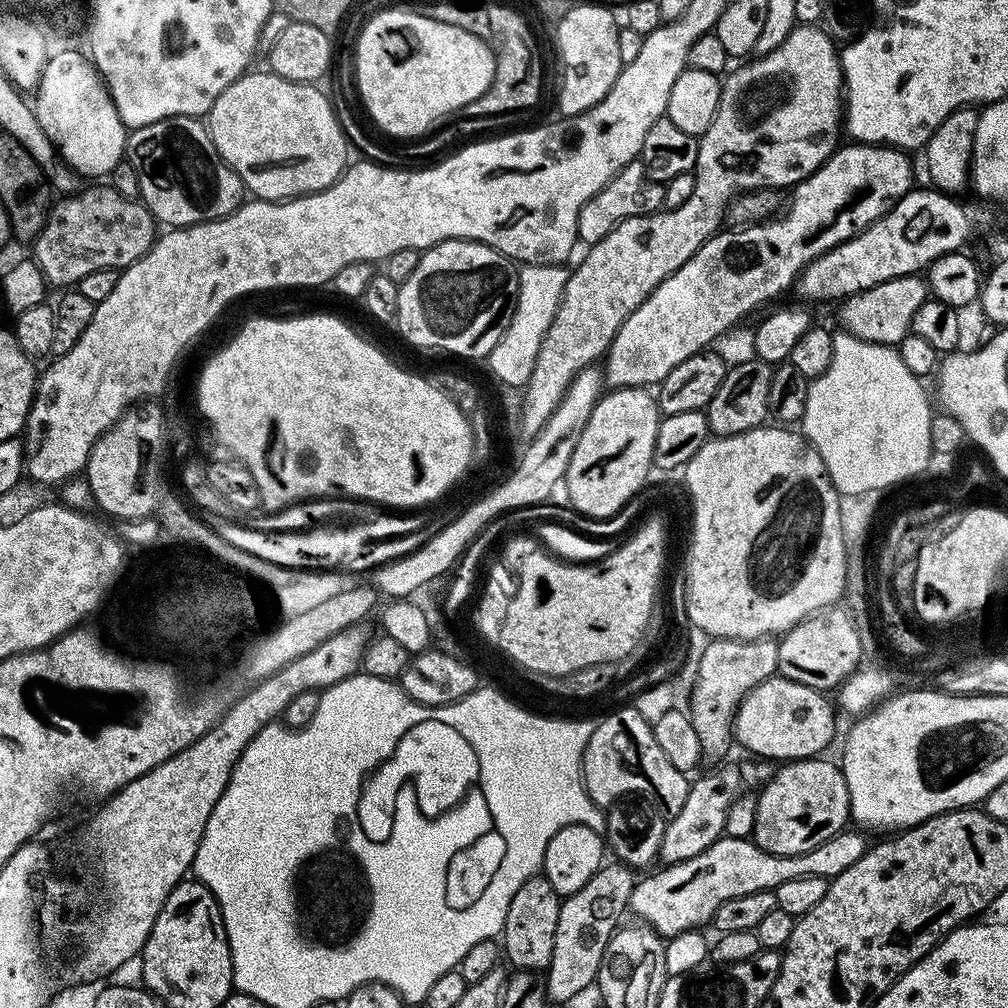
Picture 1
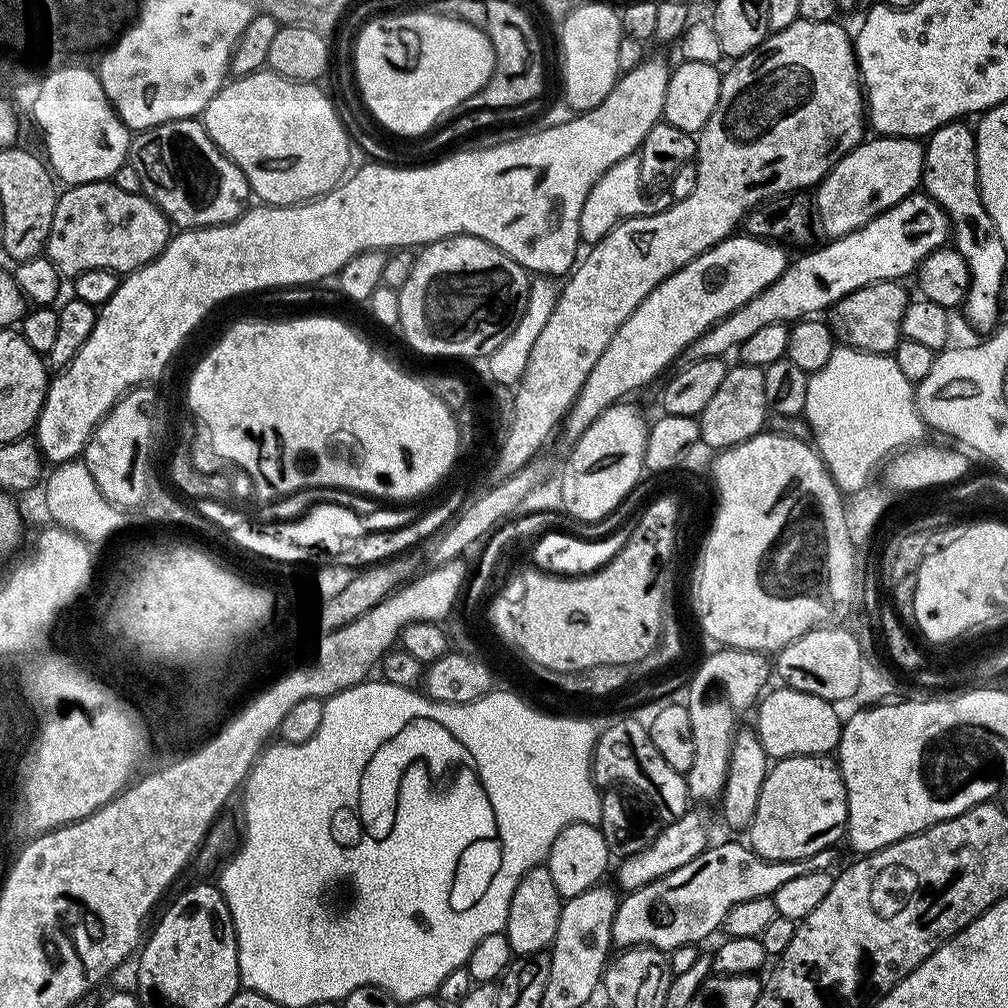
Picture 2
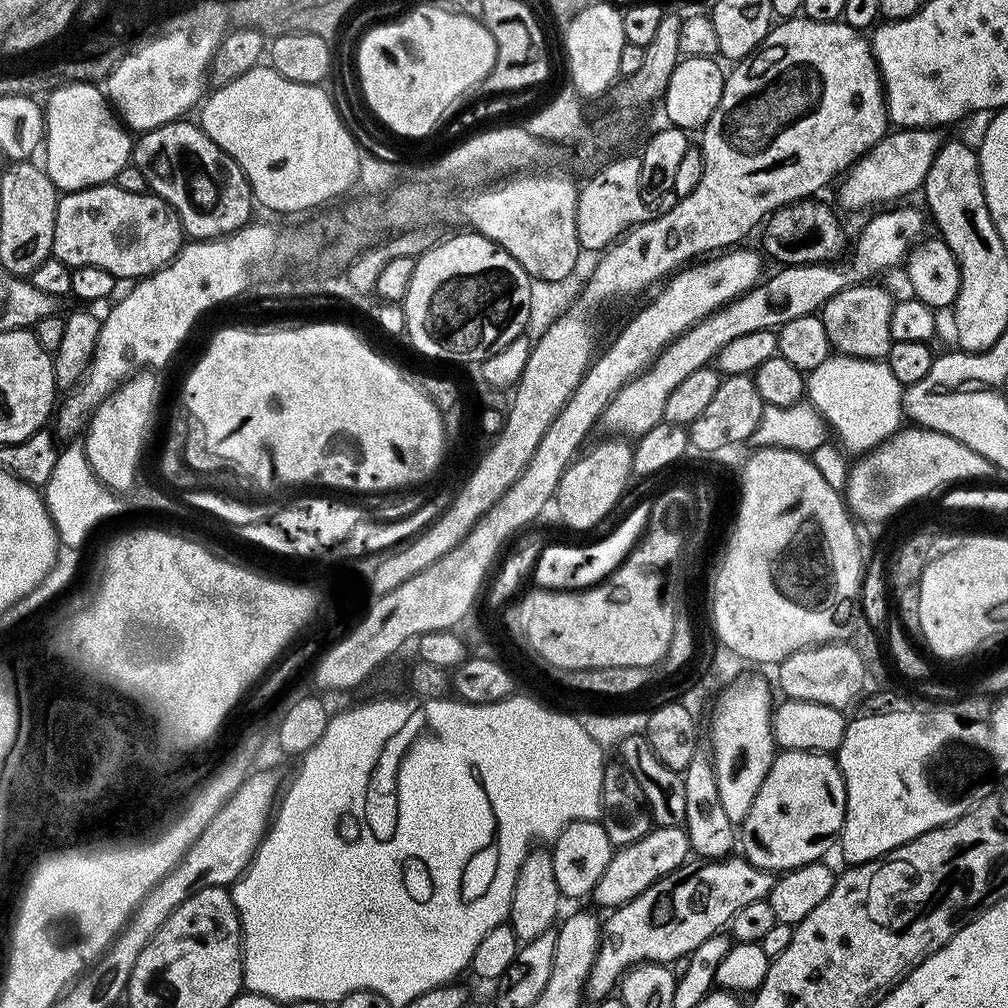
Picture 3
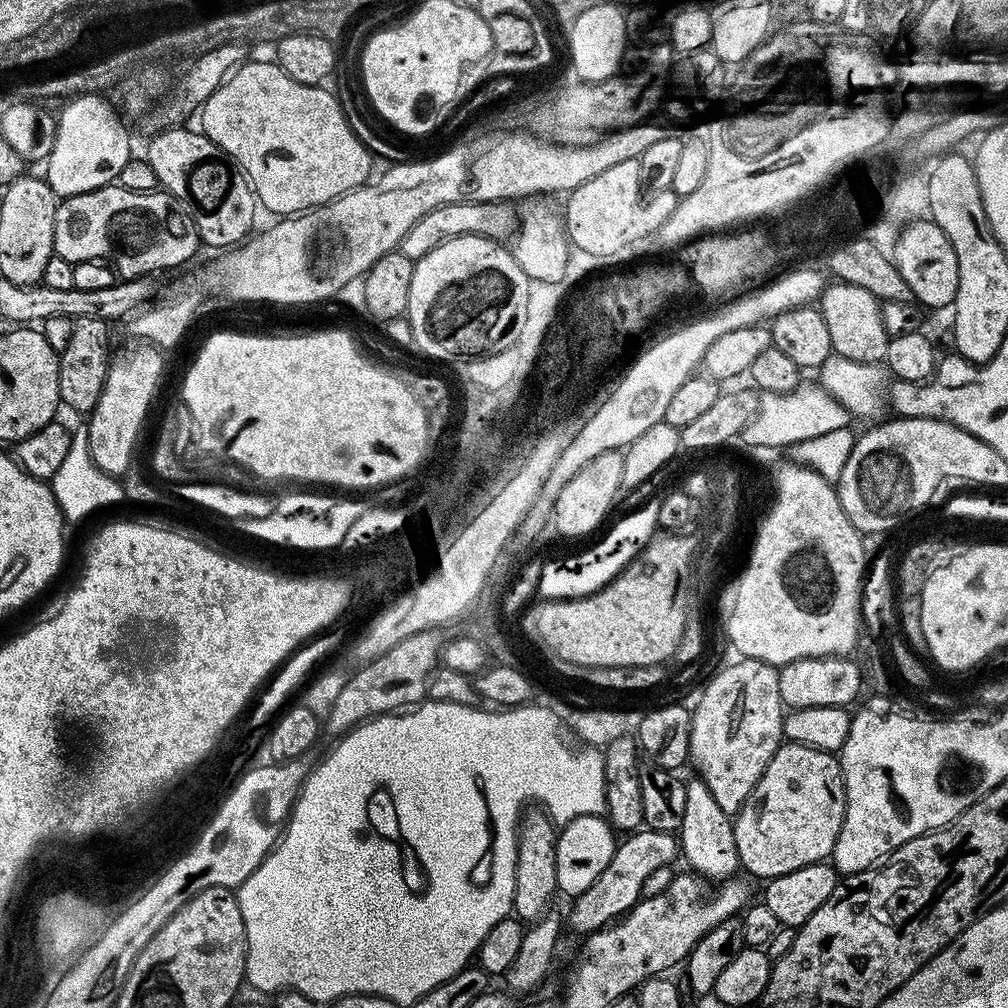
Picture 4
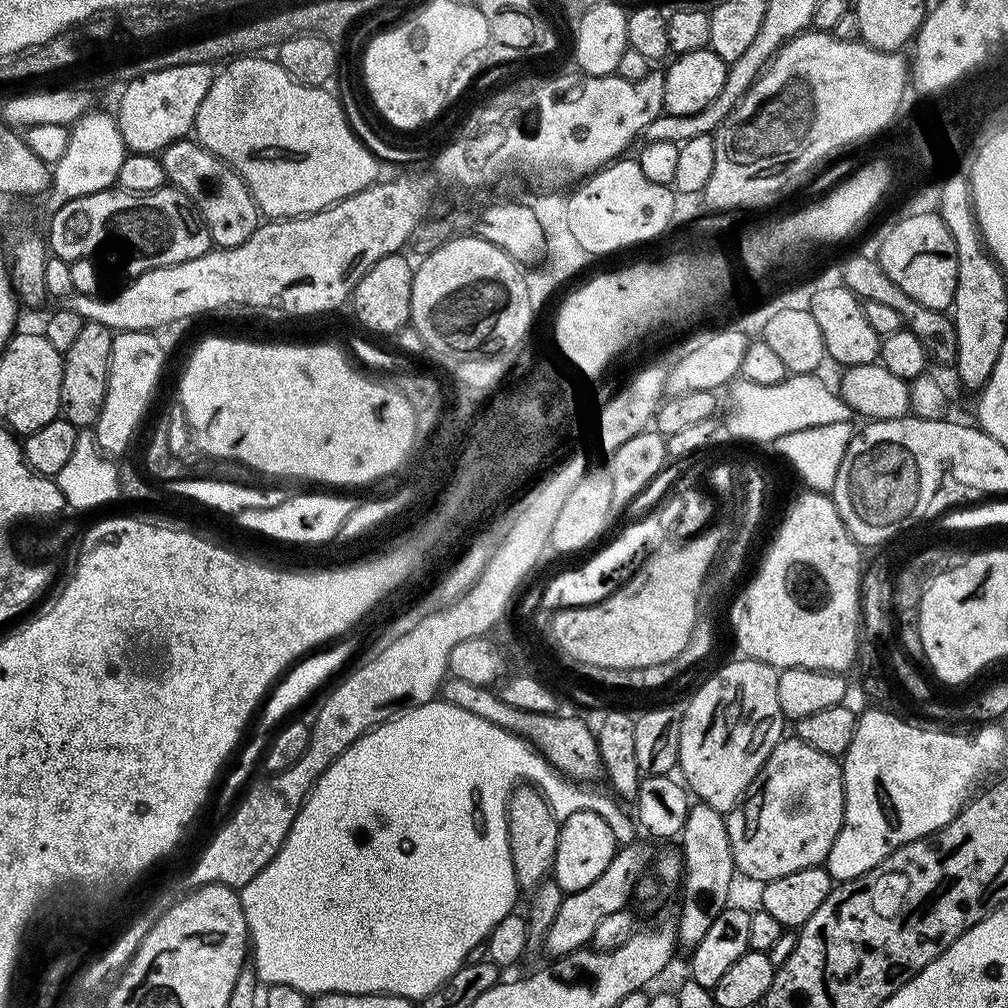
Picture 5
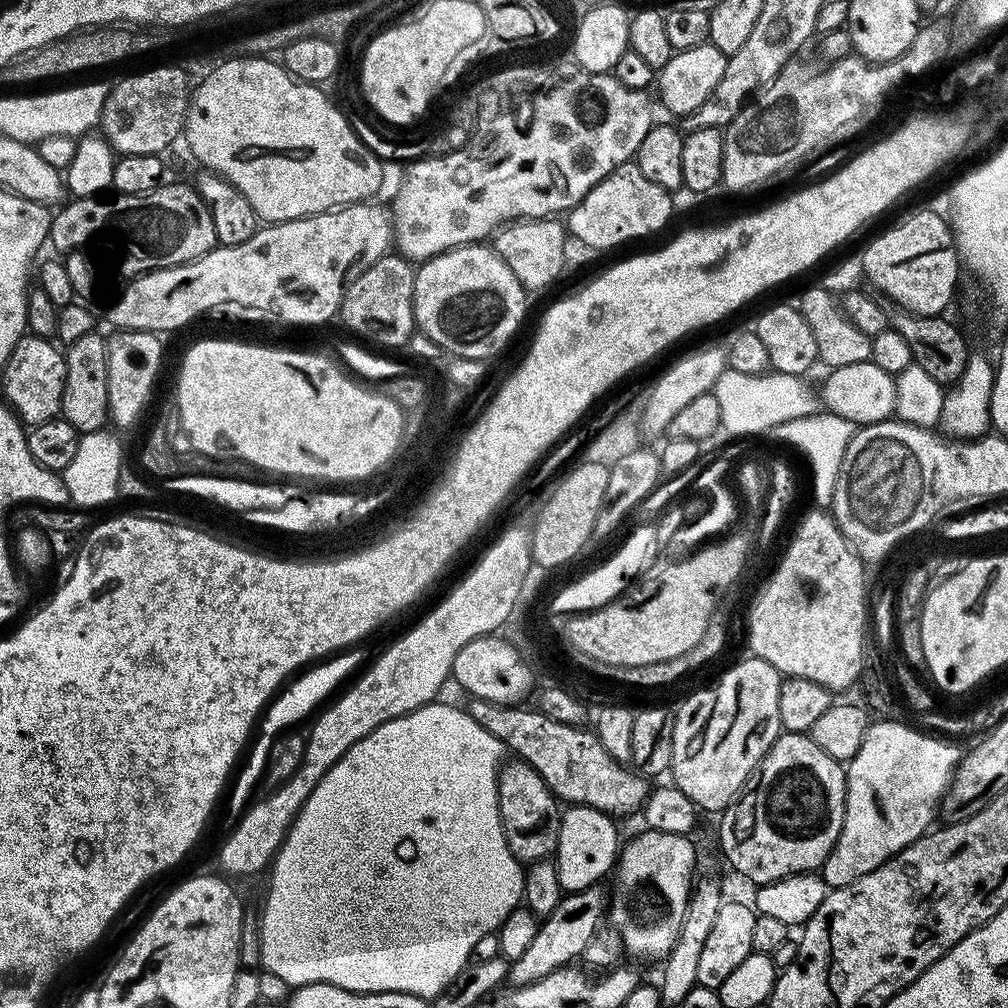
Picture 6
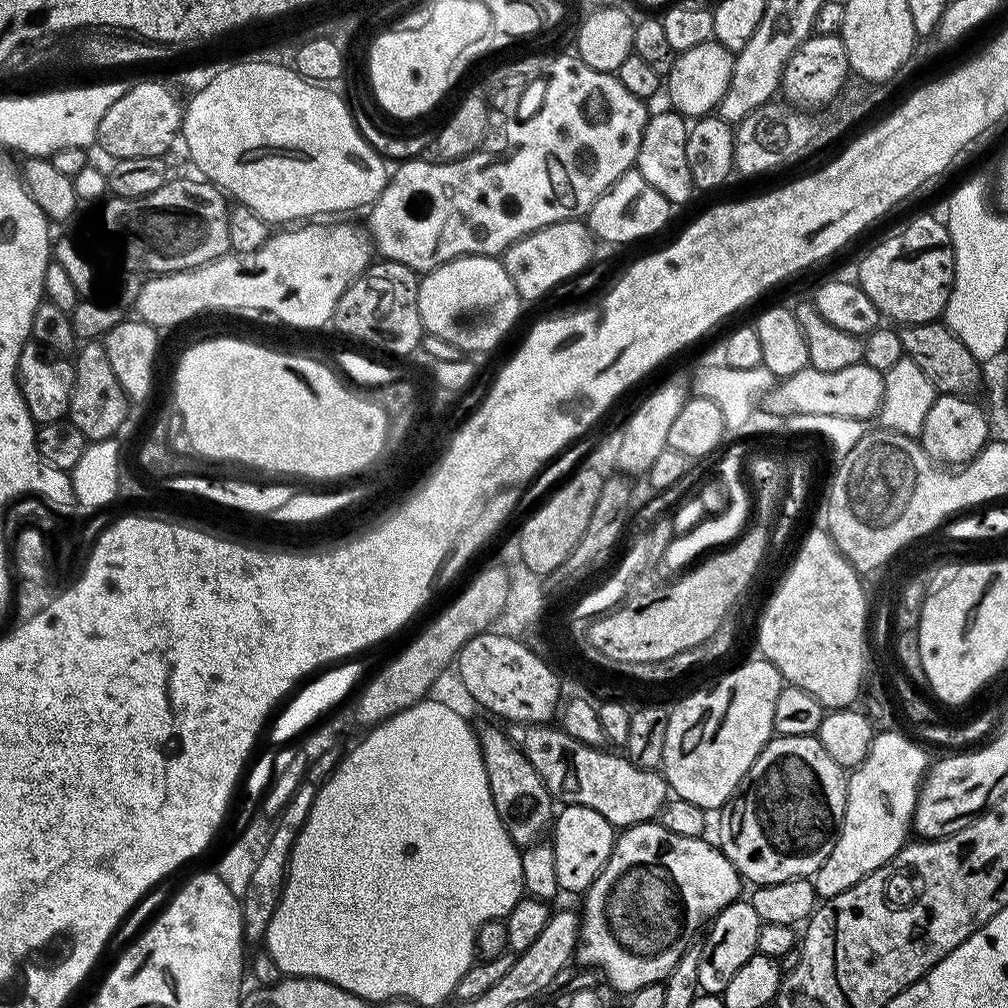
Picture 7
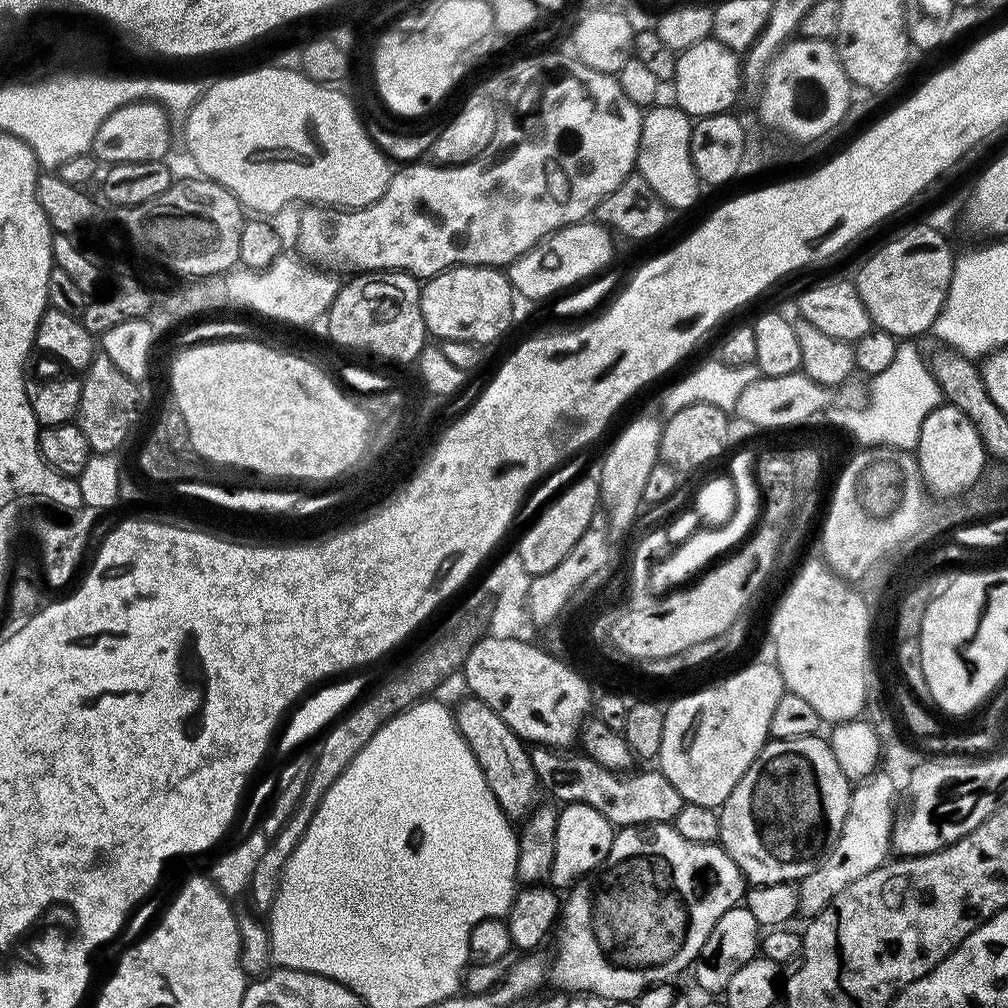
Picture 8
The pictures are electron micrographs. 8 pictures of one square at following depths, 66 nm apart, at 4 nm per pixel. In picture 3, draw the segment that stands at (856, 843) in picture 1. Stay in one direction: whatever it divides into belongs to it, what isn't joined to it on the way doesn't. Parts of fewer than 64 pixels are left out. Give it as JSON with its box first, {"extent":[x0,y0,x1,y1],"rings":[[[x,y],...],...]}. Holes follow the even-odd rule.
{"extent":[584,854,776,1002],"rings":[[[732,854],[722,860],[701,859],[700,864],[685,862],[678,870],[666,874],[654,886],[642,890],[638,898],[626,902],[621,908],[613,908],[607,913],[602,924],[600,949],[594,958],[594,966],[584,983],[587,999],[593,1002],[607,1000],[617,991],[620,980],[625,972],[635,968],[637,964],[667,964],[683,960],[692,955],[706,938],[717,935],[727,925],[742,906],[750,902],[766,900],[770,890],[776,884],[776,876],[771,872],[756,868],[743,855]]]}

